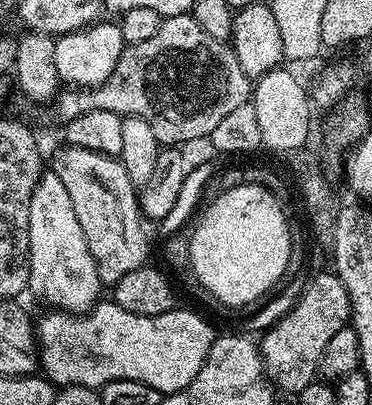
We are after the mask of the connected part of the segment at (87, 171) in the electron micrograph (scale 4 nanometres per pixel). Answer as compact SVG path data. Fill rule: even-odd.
M60 145L56 156L50 159L50 170L66 185L66 193L70 193L70 205L74 205L78 225L82 225L82 237L90 245L90 257L98 265L101 284L117 283L126 273L149 262L148 235L144 232L146 223L140 210L138 189L126 177L126 169L117 156Z

